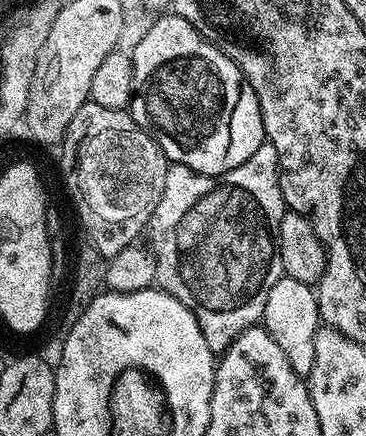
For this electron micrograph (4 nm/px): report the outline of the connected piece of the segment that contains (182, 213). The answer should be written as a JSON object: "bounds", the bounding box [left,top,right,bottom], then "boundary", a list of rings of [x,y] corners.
{"bounds":[147,141,286,353],"boundary":[[[267,141],[261,143],[259,149],[255,149],[255,153],[251,157],[247,157],[247,161],[243,161],[243,165],[239,165],[222,175],[204,175],[191,170],[190,167],[182,163],[170,163],[167,169],[163,197],[159,197],[159,205],[155,205],[155,213],[147,228],[147,234],[149,234],[147,246],[152,251],[153,260],[157,266],[156,286],[171,297],[178,299],[183,305],[187,305],[187,309],[191,309],[191,313],[195,313],[195,321],[199,321],[199,329],[203,329],[203,337],[207,337],[207,345],[214,353],[224,353],[233,344],[235,337],[239,337],[239,333],[243,333],[249,327],[258,326],[262,322],[268,294],[283,276],[281,254],[277,248],[277,234],[279,233],[279,221],[284,217],[286,210],[285,198],[279,185],[275,145],[271,145]]]}

